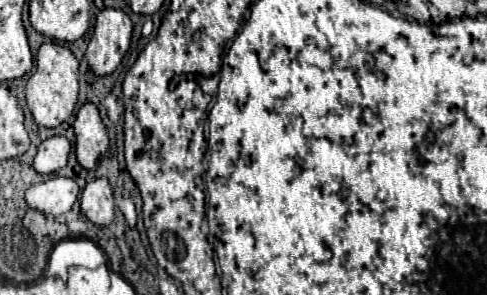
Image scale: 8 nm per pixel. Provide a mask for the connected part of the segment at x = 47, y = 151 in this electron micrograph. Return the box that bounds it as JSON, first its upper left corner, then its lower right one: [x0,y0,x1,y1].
[35,135,69,175]

